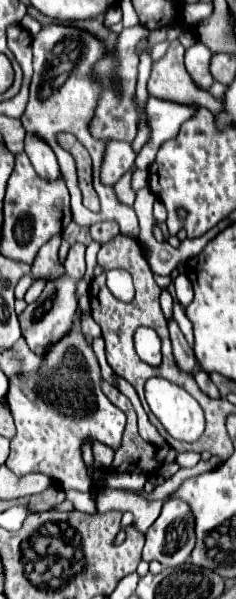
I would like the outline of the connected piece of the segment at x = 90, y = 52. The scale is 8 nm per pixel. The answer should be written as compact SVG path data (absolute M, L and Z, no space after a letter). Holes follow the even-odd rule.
M46 24L34 38L34 78L30 84L30 102L26 106L26 112L22 114L22 124L26 132L36 132L42 136L54 150L60 170L66 178L66 186L70 190L70 208L72 208L72 222L80 226L92 226L102 220L114 220L120 224L120 230L124 236L130 236L138 240L140 226L136 212L122 204L114 192L114 186L104 186L100 180L100 168L104 162L104 152L108 146L108 140L98 140L90 134L90 122L96 112L96 106L100 102L100 96L104 94L106 86L102 86L100 80L96 80L94 66L98 60L102 60L108 54L108 48L102 40L98 40L92 32L76 28L76 26L64 26L64 24ZM60 132L68 132L80 138L80 144L90 152L92 164L94 164L94 188L100 196L100 214L90 212L82 204L82 192L78 188L78 174L76 174L76 162L74 156L64 150L56 136Z

